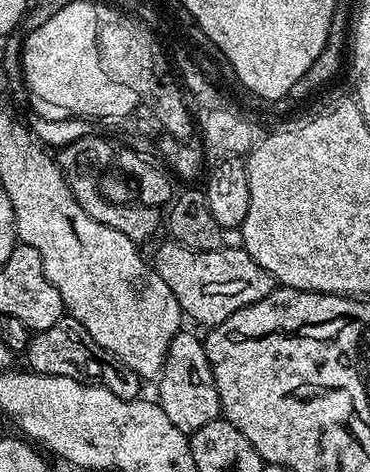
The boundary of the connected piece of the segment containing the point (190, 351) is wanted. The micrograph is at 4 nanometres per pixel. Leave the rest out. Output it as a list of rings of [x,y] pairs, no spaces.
[[[180,330],[172,338],[168,346],[168,354],[164,358],[164,366],[157,377],[158,396],[156,403],[168,414],[168,419],[176,430],[187,434],[200,430],[200,426],[208,426],[208,422],[219,419],[222,403],[216,390],[216,378],[212,374],[212,366],[208,362],[206,345],[187,330]]]

